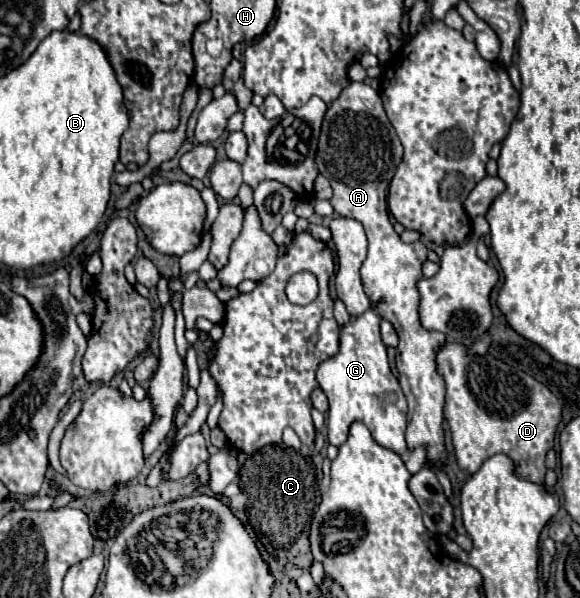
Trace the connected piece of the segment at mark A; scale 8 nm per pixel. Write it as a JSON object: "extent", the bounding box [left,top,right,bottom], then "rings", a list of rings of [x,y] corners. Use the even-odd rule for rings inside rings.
{"extent":[316,82,446,462],"rings":[[[350,82],[342,90],[340,98],[336,98],[336,102],[332,102],[328,106],[328,112],[326,112],[324,122],[322,122],[318,152],[316,152],[316,166],[318,166],[318,172],[324,178],[328,178],[330,186],[334,188],[334,196],[330,200],[334,212],[340,216],[358,220],[368,234],[368,258],[364,260],[362,270],[360,270],[362,286],[364,286],[366,296],[376,306],[376,312],[380,314],[380,318],[388,320],[400,336],[400,342],[396,346],[396,368],[398,368],[398,380],[402,378],[400,386],[402,386],[404,396],[408,400],[408,412],[406,412],[408,448],[412,450],[416,446],[426,446],[428,462],[444,462],[446,450],[444,450],[444,430],[442,430],[444,414],[442,414],[442,410],[444,410],[446,390],[444,390],[444,378],[438,374],[438,366],[436,366],[436,350],[446,342],[446,336],[440,332],[422,328],[420,318],[418,318],[420,296],[416,290],[416,282],[422,278],[422,262],[428,256],[428,248],[422,242],[412,242],[412,244],[402,242],[400,234],[394,230],[394,226],[390,222],[388,204],[386,204],[386,190],[388,190],[390,180],[392,180],[400,162],[402,162],[402,144],[400,144],[396,130],[390,124],[384,108],[382,108],[382,100],[380,100],[378,92],[372,90],[372,86],[368,86],[366,82]]]}

